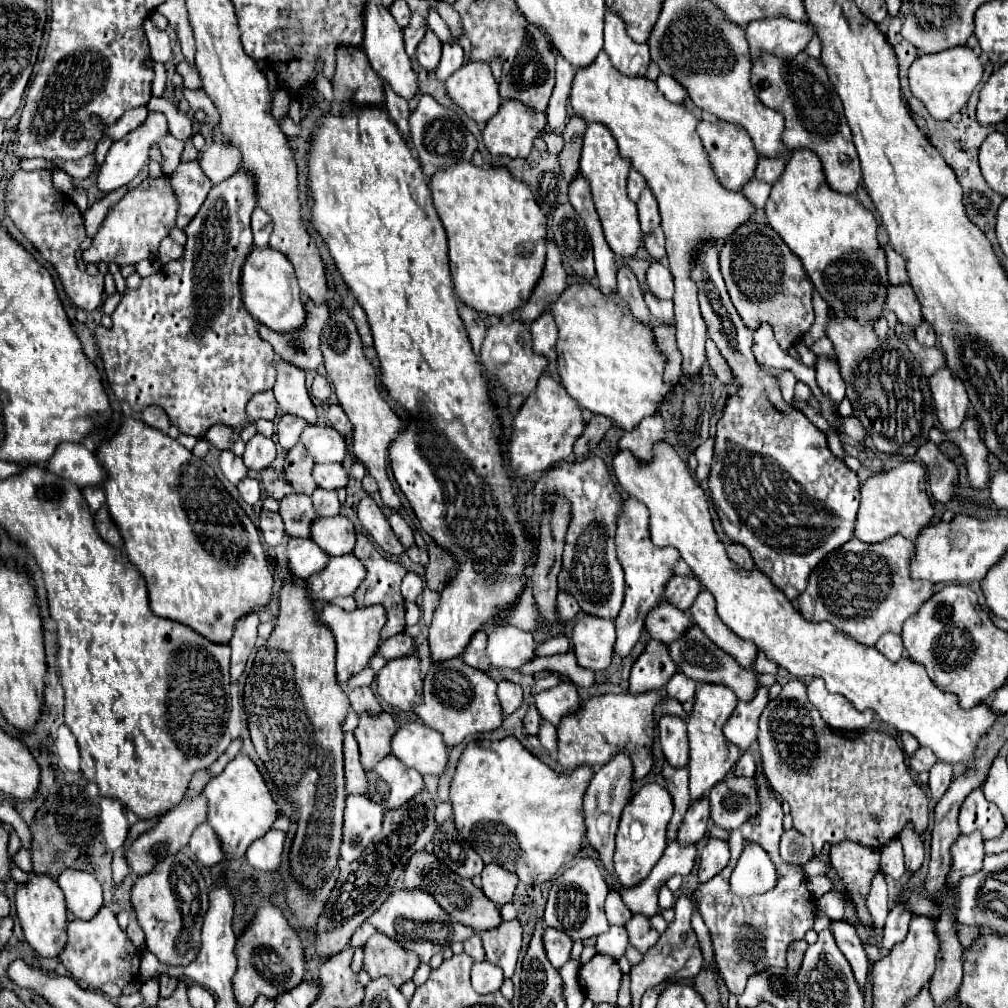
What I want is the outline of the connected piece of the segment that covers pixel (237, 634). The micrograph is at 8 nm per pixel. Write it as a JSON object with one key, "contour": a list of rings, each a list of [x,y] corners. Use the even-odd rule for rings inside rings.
{"contour":[[[251,611],[247,617],[241,617],[235,623],[235,631],[229,641],[231,645],[231,681],[237,681],[245,669],[245,661],[257,639],[257,625],[259,625],[259,619],[255,611]]]}

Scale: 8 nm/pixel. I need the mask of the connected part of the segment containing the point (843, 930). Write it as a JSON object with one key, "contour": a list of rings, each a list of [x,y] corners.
{"contour":[[[831,921],[829,927],[831,927],[831,933],[835,937],[837,947],[841,949],[841,953],[851,963],[855,979],[863,989],[865,981],[867,981],[867,975],[869,975],[869,959],[867,959],[867,953],[863,949],[863,943],[861,943],[859,935],[855,933],[855,927],[849,925],[847,921]]]}

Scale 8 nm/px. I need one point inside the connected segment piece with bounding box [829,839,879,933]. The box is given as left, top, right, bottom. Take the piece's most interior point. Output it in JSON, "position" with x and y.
{"position":[854,865]}

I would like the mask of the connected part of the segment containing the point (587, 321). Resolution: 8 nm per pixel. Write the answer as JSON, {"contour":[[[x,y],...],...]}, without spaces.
{"contour":[[[577,283],[567,287],[551,305],[551,315],[555,317],[559,337],[557,337],[557,371],[565,391],[583,407],[595,415],[609,417],[615,425],[629,431],[643,417],[653,415],[661,403],[669,401],[673,389],[663,383],[663,355],[659,353],[653,333],[645,329],[639,321],[631,317],[627,303],[619,295],[605,297],[595,285],[591,283]]]}

